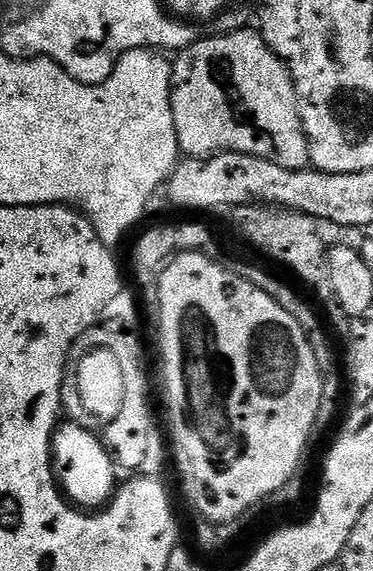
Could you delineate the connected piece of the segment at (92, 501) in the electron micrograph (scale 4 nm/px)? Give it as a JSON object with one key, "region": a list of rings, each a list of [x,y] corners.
{"region":[[[61,422],[52,434],[48,457],[51,458],[52,473],[58,477],[62,501],[70,503],[74,513],[81,514],[82,517],[101,515],[111,500],[108,498],[112,495],[112,482],[118,476],[118,471],[99,438],[76,423]]]}

